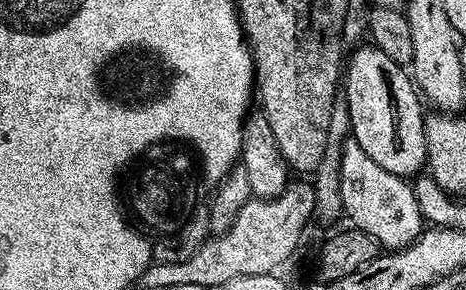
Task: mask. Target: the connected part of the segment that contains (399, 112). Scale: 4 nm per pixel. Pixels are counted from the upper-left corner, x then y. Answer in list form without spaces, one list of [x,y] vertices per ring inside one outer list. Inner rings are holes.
[[[372,44],[358,45],[350,54],[353,55],[350,58],[348,55],[343,70],[343,101],[350,112],[352,141],[357,142],[379,168],[402,176],[416,175],[416,170],[426,165],[425,114],[410,71],[395,64],[391,56]]]

